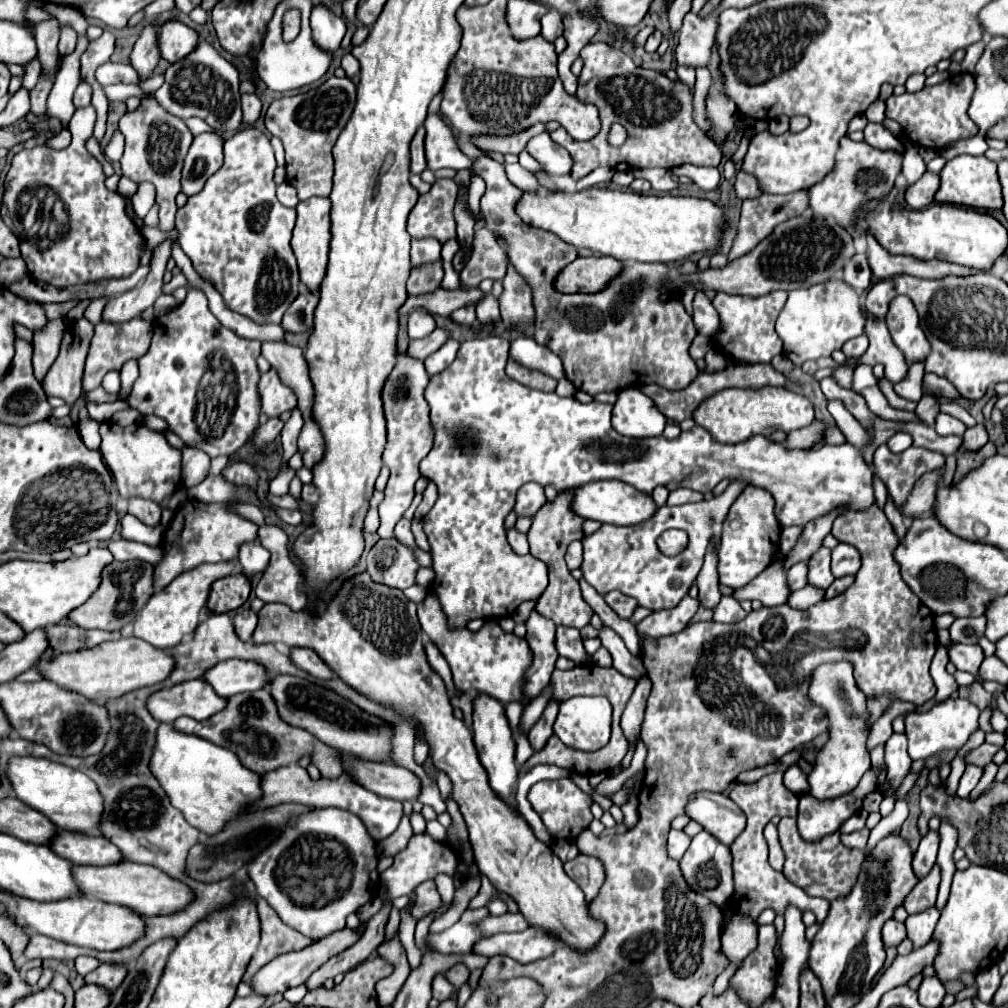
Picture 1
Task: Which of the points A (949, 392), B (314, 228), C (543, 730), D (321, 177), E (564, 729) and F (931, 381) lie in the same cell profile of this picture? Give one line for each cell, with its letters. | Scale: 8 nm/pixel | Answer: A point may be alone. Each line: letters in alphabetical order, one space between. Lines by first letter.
A F
B
C
D
E

